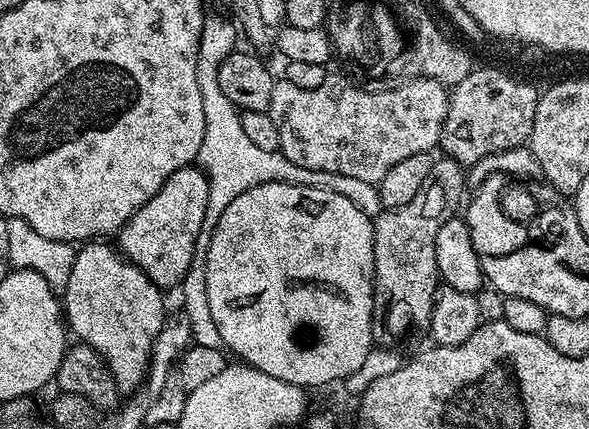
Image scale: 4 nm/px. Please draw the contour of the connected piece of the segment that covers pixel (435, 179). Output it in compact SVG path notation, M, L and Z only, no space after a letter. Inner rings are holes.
M440 156L433 161L432 175L418 188L410 204L386 208L372 223L374 236L374 276L376 291L372 305L372 336L377 347L395 347L411 330L427 331L432 309L438 293L438 264L434 256L434 240L438 240L438 228L453 217L456 205L460 202L460 193L466 187L466 170L461 163L450 157Z

